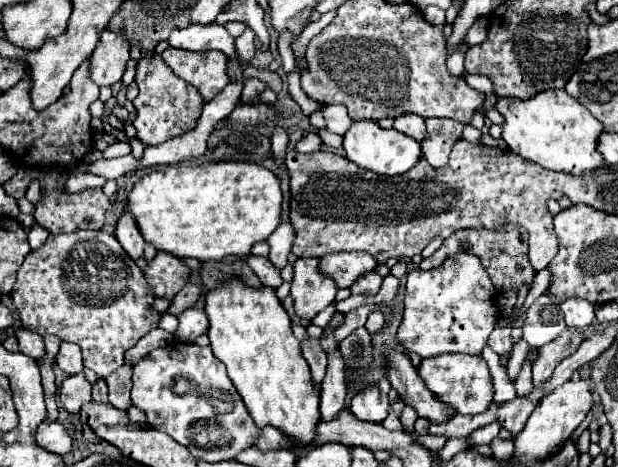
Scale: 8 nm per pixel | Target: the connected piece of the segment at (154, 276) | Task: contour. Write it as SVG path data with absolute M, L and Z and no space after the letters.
M157 253L147 261L145 279L151 285L155 297L173 299L189 279L189 267L183 265L171 253Z

